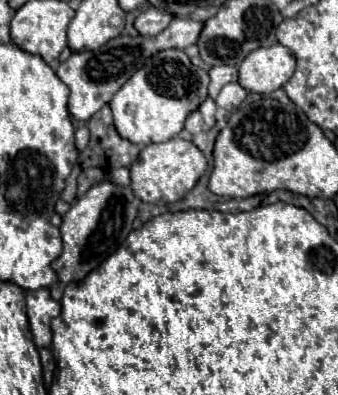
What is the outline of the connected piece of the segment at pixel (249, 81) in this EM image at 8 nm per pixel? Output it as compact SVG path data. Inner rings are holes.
M281 44L257 48L239 66L239 84L249 92L269 94L293 76L295 64L295 56Z

